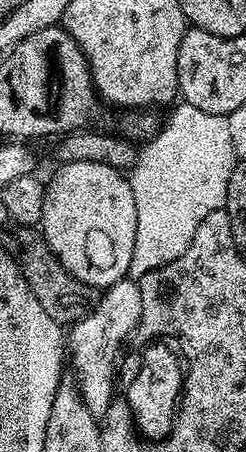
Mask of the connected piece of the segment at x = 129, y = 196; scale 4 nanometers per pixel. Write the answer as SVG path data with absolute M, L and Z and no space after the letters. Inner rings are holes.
M65 162L63 165L59 167L60 171L57 172L56 175L53 176L52 179L47 179L46 189L44 191L44 207L42 208L42 216L39 222L39 229L42 231L44 239L48 242L48 246L54 252L54 256L58 256L58 260L64 267L69 270L69 272L76 277L78 280L82 280L84 282L85 287L88 288L97 288L96 286L100 286L99 288L107 288L115 284L115 282L120 282L124 277L128 274L128 269L130 268L130 260L134 256L134 236L138 232L138 208L134 208L134 192L132 191L131 181L121 171L115 170L114 168L110 168L106 164L90 164L89 162Z

